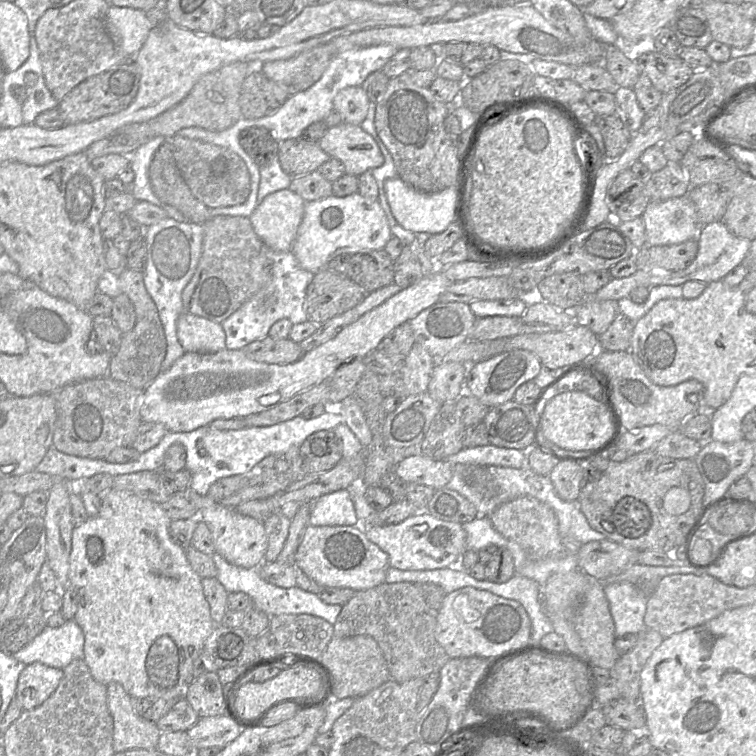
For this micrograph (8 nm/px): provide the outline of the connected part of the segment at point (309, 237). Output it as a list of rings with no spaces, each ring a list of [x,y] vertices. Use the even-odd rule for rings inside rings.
[[[359,192],[345,197],[331,195],[306,202],[291,252],[303,269],[315,274],[327,268],[328,263],[340,254],[384,249],[391,236],[386,214],[378,200],[370,200]]]

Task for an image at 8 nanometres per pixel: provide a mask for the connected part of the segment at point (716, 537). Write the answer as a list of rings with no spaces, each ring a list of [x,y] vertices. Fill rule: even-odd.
[[[708,522],[699,528],[694,528],[689,536],[690,564],[706,565],[713,562],[735,537],[716,532]]]

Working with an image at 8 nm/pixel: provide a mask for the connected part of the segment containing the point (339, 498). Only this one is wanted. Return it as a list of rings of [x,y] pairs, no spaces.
[[[352,489],[322,495],[312,502],[310,526],[359,526]]]

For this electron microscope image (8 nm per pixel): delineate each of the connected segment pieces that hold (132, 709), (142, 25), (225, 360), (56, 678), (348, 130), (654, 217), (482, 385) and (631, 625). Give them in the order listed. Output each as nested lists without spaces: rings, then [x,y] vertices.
[[[117,682],[107,686],[107,707],[113,718],[113,749],[115,753],[132,749],[156,749],[161,731],[156,723],[144,719],[138,713],[138,701],[129,696]]]
[[[110,5],[105,26],[114,44],[134,59],[146,41],[153,25],[144,11]]]
[[[439,267],[433,273],[426,274],[419,282],[402,289],[385,302],[383,302],[378,307],[372,309],[371,311],[365,313],[360,319],[358,319],[355,323],[350,324],[343,328],[334,338],[330,339],[329,341],[325,342],[324,344],[314,348],[313,350],[304,353],[303,356],[297,360],[296,362],[289,363],[289,364],[268,364],[264,362],[257,362],[252,360],[246,356],[246,354],[239,350],[228,350],[224,349],[216,353],[194,353],[194,352],[185,352],[179,359],[177,359],[173,365],[166,371],[161,372],[151,384],[149,384],[144,389],[144,398],[143,403],[140,408],[140,415],[142,422],[156,422],[162,423],[168,432],[191,432],[203,426],[208,426],[211,422],[217,419],[232,419],[232,418],[245,418],[251,414],[260,413],[266,410],[273,408],[274,406],[286,402],[291,399],[296,394],[305,391],[313,386],[316,386],[322,382],[328,381],[335,371],[340,367],[343,363],[353,360],[353,359],[364,359],[366,358],[372,351],[378,348],[381,341],[390,334],[396,327],[400,326],[405,322],[409,322],[413,318],[415,318],[421,311],[429,308],[430,306],[434,305],[439,301],[440,295],[446,291],[446,289],[454,282],[451,282],[443,273]]]
[[[40,662],[26,665],[19,675],[15,693],[21,709],[31,710],[40,706],[56,690],[62,677],[62,669]]]
[[[341,123],[329,128],[319,146],[331,158],[343,163],[345,174],[358,177],[384,163],[384,157],[374,138],[360,125]]]
[[[687,195],[665,201],[650,201],[641,216],[646,245],[666,246],[696,239],[701,225]]]
[[[513,349],[495,355],[485,361],[467,367],[465,393],[477,398],[491,408],[513,400],[516,390],[527,381],[533,381],[540,373],[542,363],[530,351]]]
[[[629,582],[606,584],[604,591],[614,621],[616,638],[646,629],[644,616],[649,596]]]

